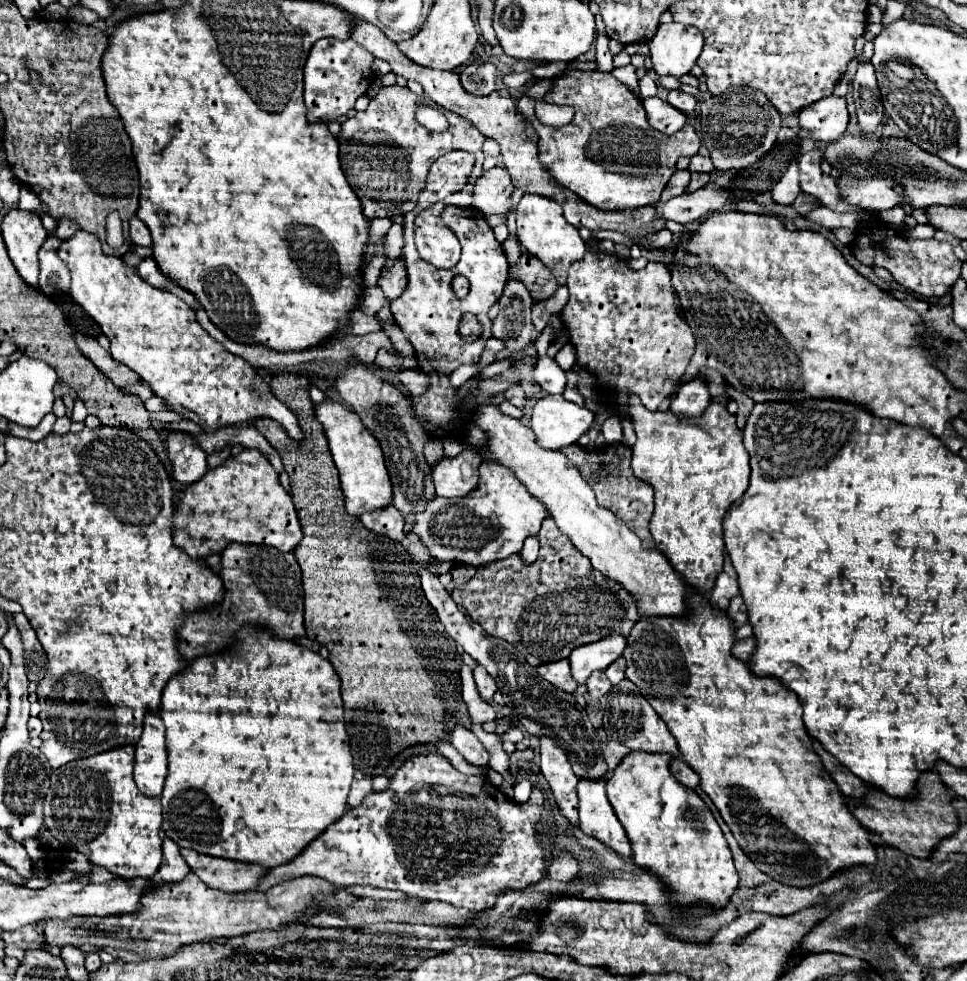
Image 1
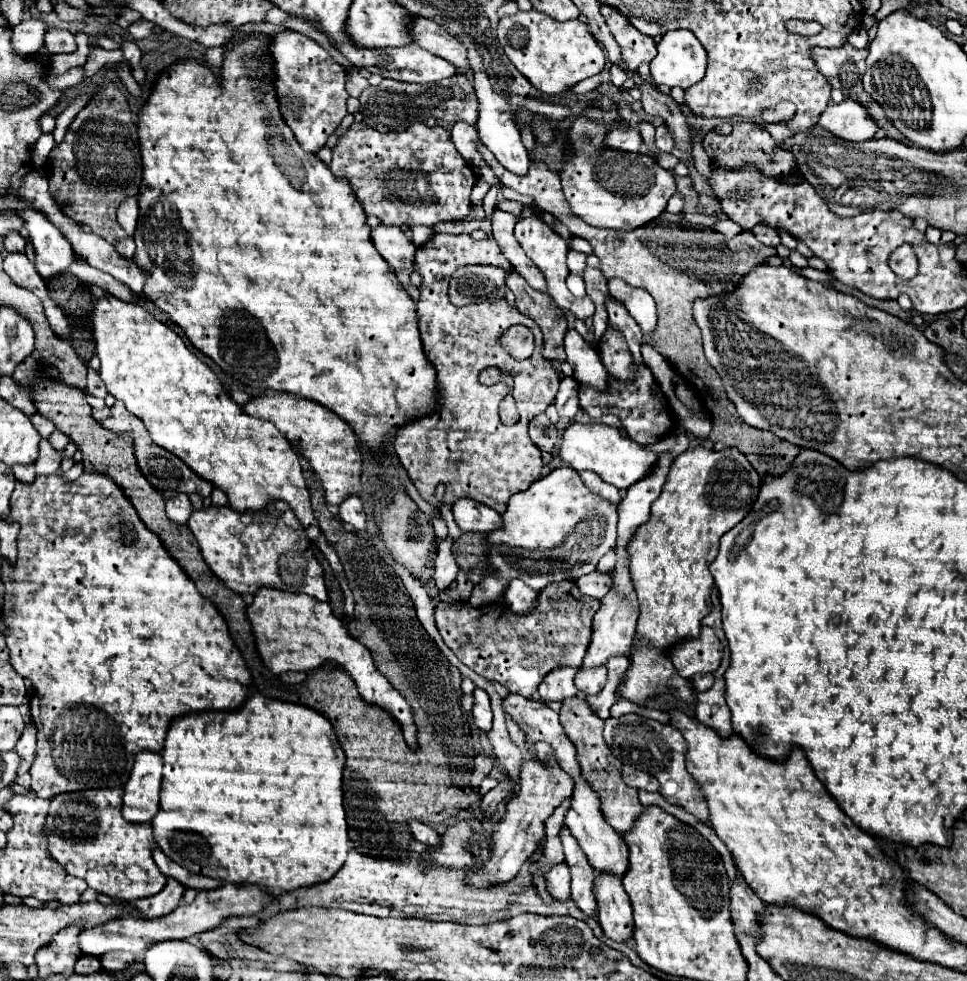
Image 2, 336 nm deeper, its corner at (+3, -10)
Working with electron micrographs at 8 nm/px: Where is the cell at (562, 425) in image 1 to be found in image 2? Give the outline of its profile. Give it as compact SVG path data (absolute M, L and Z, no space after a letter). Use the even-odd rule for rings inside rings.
M572 423L564 429L560 459L564 465L576 471L594 471L606 483L612 483L618 489L628 489L652 469L652 465L656 463L656 453L644 451L642 445L624 439L616 427L608 427L602 423Z

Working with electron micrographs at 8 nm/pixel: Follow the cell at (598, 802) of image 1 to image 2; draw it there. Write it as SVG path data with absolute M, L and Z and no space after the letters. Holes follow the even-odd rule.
M596 871L594 897L598 903L598 921L606 937L614 941L630 941L634 931L632 903L616 873Z

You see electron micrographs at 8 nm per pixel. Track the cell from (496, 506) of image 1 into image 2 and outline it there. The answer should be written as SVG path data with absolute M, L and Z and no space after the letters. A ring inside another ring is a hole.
M558 467L546 477L536 479L526 491L520 491L510 497L506 511L502 513L502 527L496 531L490 531L486 535L488 545L488 573L482 577L482 581L474 587L470 595L470 603L474 607L486 603L486 601L498 601L508 583L512 579L522 579L528 587L540 591L552 581L562 579L578 579L590 571L596 569L600 557L610 551L616 545L616 523L618 513L616 507L608 501L594 495L580 479L580 475L572 467ZM578 547L578 561L572 563L572 549Z

